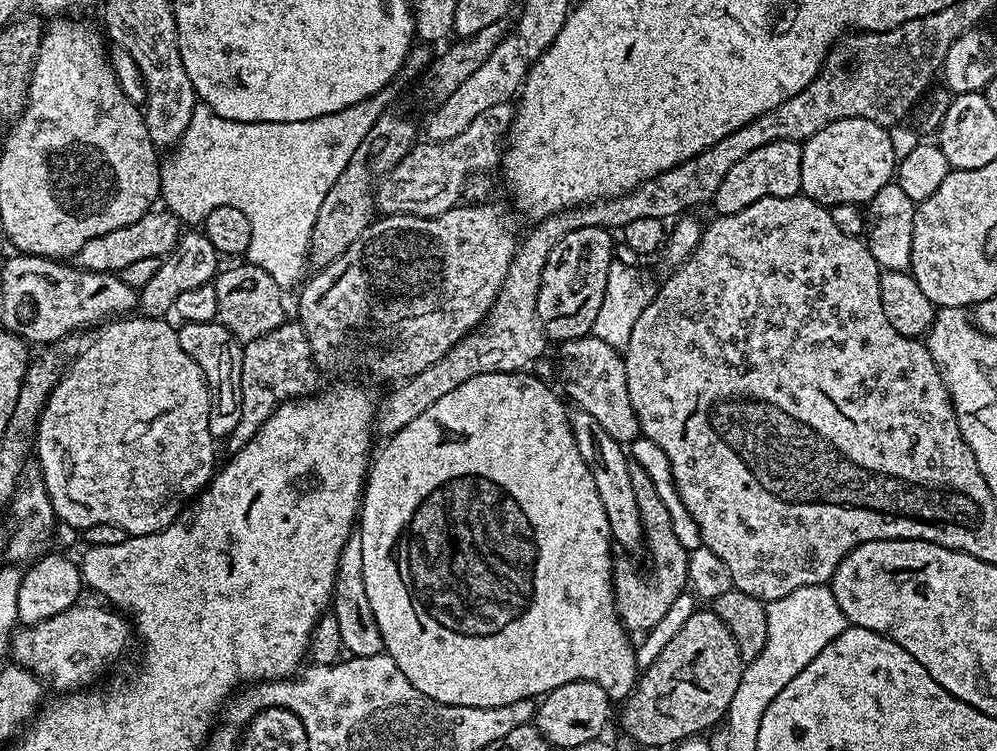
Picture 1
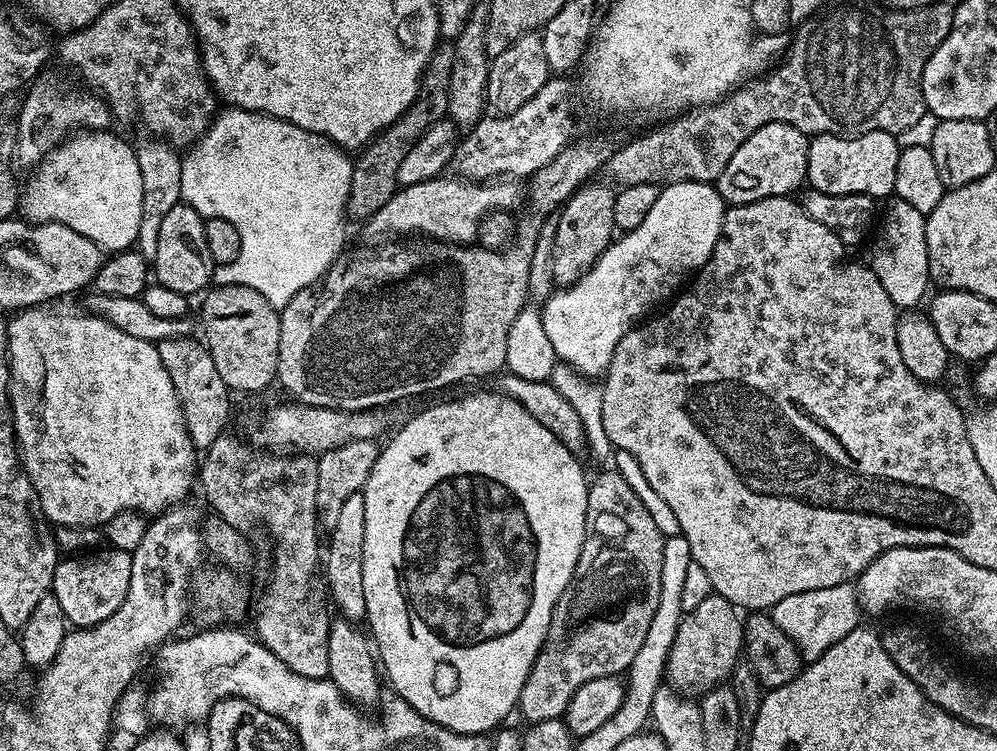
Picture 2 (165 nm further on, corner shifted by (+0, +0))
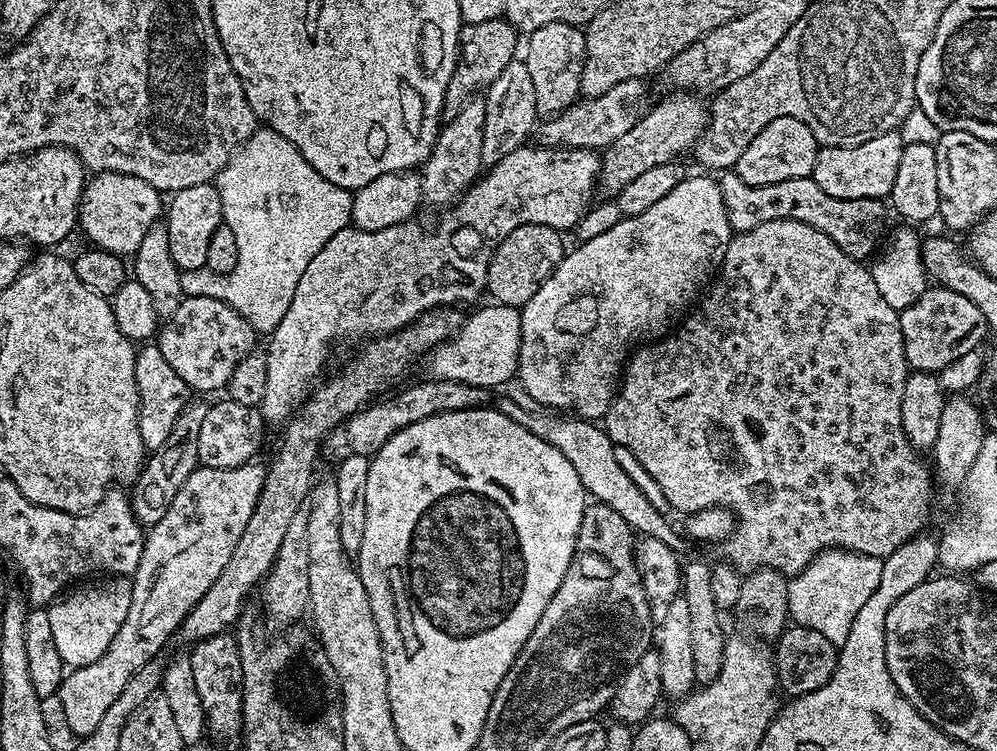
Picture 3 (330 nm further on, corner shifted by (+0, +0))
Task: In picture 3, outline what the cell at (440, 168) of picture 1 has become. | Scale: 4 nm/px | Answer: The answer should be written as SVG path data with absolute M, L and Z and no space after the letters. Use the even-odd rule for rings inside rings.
M643 79L618 82L618 86L606 90L606 94L581 99L566 110L562 110L557 116L545 119L538 128L539 143L550 148L593 150L609 148L614 141L622 138L622 134L626 134L626 130L630 130L630 126L634 126L636 120L640 119L642 109L645 107L644 95L648 92L644 84L647 83Z

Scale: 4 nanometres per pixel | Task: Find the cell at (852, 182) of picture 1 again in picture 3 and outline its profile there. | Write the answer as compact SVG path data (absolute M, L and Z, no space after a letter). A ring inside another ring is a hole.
M899 131L887 132L870 142L862 142L858 146L849 148L821 147L816 153L814 170L810 179L818 186L822 186L826 194L834 194L834 198L874 198L878 200L891 197L894 177L898 175L898 161L902 158L902 150L906 143L905 137L902 138L900 135Z

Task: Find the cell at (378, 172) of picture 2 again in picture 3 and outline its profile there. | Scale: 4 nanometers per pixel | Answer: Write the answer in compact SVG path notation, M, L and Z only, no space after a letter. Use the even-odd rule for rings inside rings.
M506 19L491 20L490 22L474 22L464 24L460 30L460 51L456 57L456 69L450 78L450 86L446 86L446 98L444 99L445 121L453 120L462 110L462 106L469 103L477 95L479 90L486 90L502 74L502 70L517 59L516 39L518 33L516 27Z

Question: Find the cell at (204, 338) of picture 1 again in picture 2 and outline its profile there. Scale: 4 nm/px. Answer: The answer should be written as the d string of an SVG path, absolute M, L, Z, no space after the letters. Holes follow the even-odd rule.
M192 339L162 340L156 344L156 349L158 358L162 358L162 366L166 366L166 374L170 374L170 382L174 382L188 437L196 449L203 450L210 447L219 436L225 435L227 428L224 427L228 424L228 411L232 404L228 401L230 389L226 382L222 382L222 374L218 374L214 358L210 358L207 347L199 339Z

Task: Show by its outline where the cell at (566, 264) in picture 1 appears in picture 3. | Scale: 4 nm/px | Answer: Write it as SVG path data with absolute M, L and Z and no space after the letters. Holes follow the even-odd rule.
M680 90L676 96L668 96L661 104L656 105L650 112L645 111L640 119L622 134L622 138L614 141L609 148L603 149L600 156L599 187L609 192L609 197L615 198L638 174L650 170L655 164L671 164L684 151L695 149L697 138L704 133L708 124L709 109L703 104L701 97Z

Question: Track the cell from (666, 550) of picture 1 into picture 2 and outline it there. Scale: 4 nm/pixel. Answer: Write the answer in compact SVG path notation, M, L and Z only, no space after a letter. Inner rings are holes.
M609 470L589 483L588 536L584 540L572 581L566 586L552 612L552 629L548 632L548 639L544 641L544 649L538 654L522 686L518 712L525 716L528 724L561 719L576 691L586 686L586 682L594 678L627 673L634 662L634 656L645 641L654 612L658 609L665 539L654 524L650 510L646 510L646 506L642 504L642 498L634 494L630 482L626 482L620 472Z

